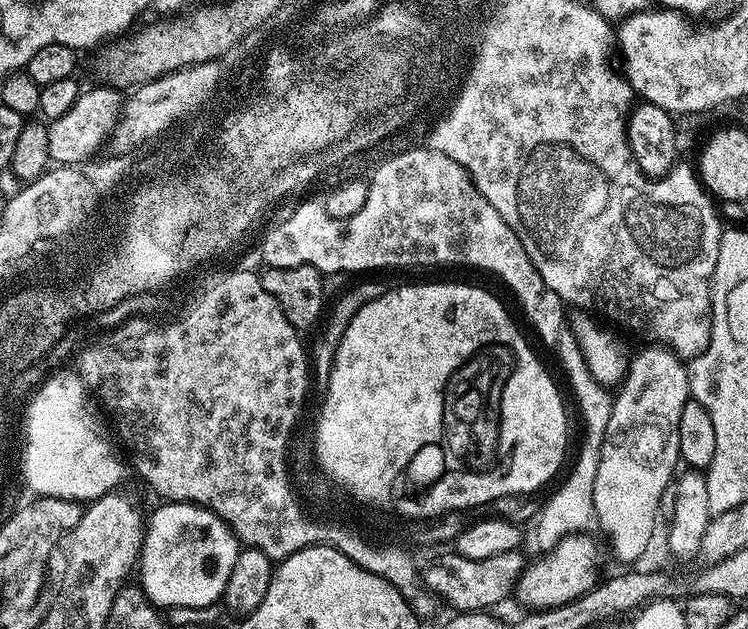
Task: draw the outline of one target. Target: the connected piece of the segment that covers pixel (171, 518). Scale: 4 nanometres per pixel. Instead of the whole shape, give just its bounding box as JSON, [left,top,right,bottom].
[138,502,242,610]

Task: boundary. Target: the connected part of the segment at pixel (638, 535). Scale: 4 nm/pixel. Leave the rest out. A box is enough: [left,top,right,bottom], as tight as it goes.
[592,346,690,566]

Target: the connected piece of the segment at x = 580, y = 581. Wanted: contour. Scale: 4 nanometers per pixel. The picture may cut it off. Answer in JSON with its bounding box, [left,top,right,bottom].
[514,534,602,612]

